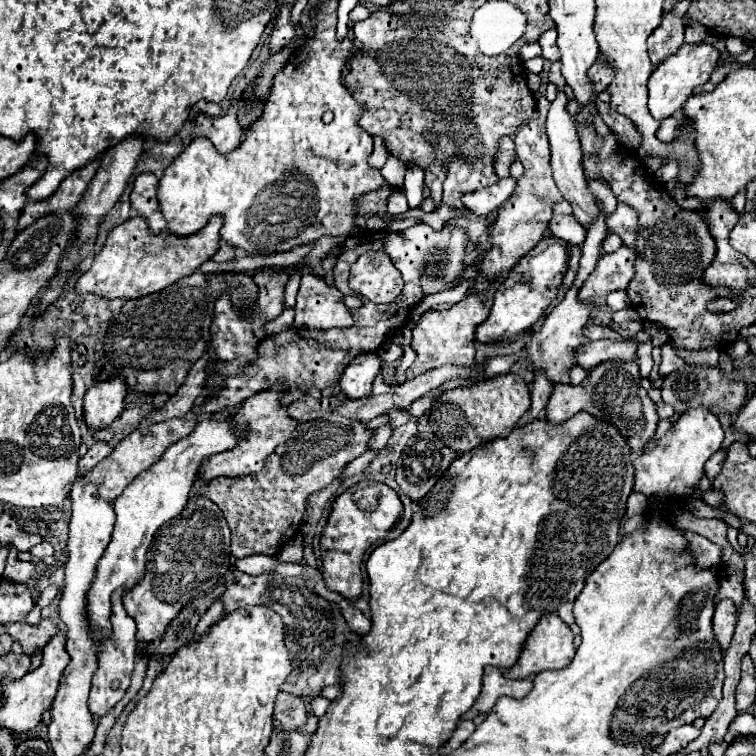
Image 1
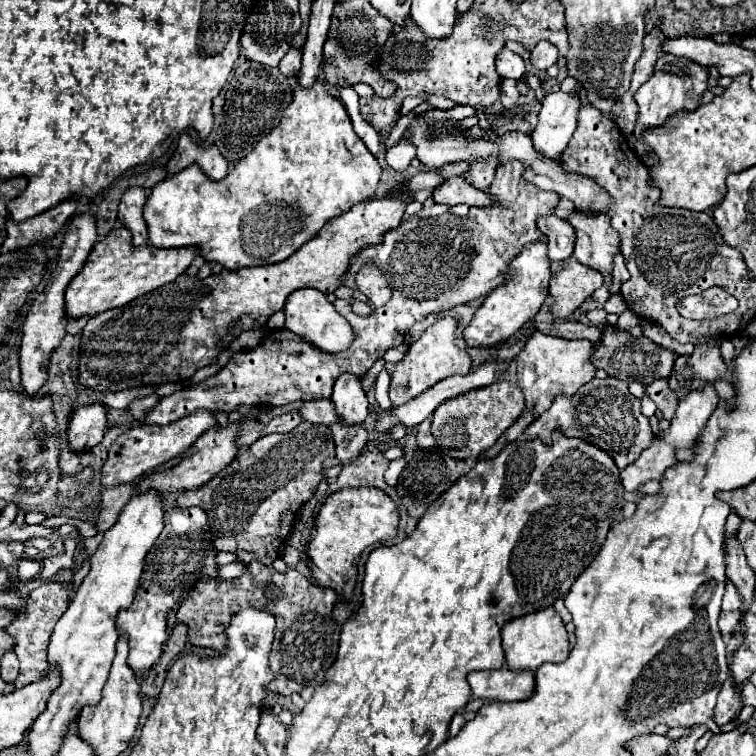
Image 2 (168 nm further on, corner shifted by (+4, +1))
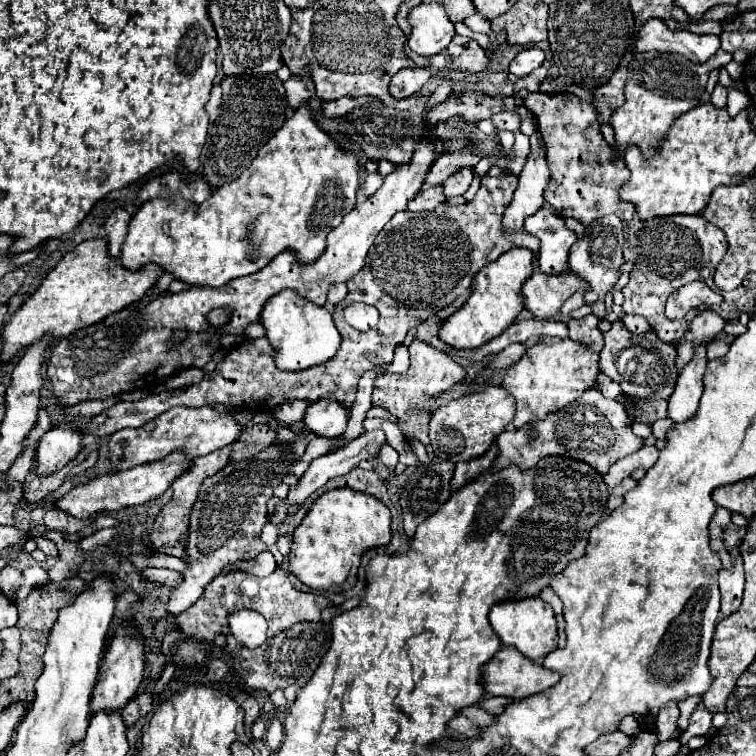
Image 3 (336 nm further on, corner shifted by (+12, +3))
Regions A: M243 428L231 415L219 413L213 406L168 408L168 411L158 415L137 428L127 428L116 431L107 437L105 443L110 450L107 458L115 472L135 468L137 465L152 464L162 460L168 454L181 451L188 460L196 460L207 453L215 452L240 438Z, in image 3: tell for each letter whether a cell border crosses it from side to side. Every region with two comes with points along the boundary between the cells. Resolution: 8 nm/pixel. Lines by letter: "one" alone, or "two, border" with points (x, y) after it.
A: one

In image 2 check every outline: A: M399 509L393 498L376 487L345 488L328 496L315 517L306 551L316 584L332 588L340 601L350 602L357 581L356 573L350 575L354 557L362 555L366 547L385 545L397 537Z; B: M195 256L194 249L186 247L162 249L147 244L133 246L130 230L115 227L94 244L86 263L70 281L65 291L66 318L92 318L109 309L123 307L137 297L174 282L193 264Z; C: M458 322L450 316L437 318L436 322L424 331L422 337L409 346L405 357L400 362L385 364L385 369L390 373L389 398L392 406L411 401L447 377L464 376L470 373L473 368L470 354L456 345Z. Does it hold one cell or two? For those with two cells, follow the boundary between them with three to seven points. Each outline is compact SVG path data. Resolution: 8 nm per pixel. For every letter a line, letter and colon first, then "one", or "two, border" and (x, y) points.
A: one
B: one
C: one

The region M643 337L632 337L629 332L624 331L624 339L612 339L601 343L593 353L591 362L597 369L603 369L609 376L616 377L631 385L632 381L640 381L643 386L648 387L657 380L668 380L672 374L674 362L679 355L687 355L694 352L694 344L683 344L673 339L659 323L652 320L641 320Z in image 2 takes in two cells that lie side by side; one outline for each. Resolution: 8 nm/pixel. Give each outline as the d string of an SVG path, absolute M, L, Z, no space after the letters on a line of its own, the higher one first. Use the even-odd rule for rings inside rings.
M641 320L639 326L642 334L647 339L654 341L657 345L674 350L679 355L687 355L694 352L694 344L683 344L673 339L659 323L652 320Z
M624 331L624 339L612 339L601 343L593 353L591 362L597 369L603 369L609 376L616 377L631 385L632 381L640 381L643 386L648 387L657 380L668 380L672 374L674 362L678 358L677 352L664 348L646 337L632 337L629 332Z

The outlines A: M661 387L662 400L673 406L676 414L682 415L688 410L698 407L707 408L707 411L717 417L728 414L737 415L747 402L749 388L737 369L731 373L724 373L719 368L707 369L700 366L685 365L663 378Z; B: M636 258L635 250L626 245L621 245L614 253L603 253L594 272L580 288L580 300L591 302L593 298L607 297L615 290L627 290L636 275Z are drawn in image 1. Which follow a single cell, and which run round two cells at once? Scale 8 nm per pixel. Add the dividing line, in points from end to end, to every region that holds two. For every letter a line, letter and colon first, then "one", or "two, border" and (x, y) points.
A: one
B: one

